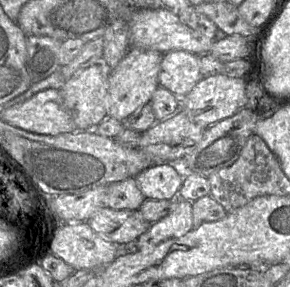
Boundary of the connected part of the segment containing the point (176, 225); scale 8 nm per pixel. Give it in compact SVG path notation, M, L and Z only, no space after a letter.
M177 196L172 202L171 211L141 234L133 243L133 249L148 250L165 240L181 237L191 231L192 204Z

